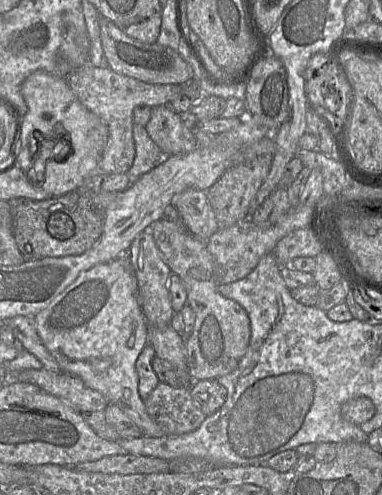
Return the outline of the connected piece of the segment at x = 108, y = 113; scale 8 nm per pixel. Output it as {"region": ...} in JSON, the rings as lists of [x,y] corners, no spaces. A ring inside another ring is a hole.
{"region":[[[89,62],[80,67],[71,67],[66,80],[78,100],[91,112],[96,114],[108,127],[108,140],[102,156],[91,172],[91,178],[100,174],[126,173],[135,157],[133,139],[133,110],[137,106],[155,107],[169,105],[178,96],[184,84],[149,84],[119,74],[107,65],[92,66]]]}

